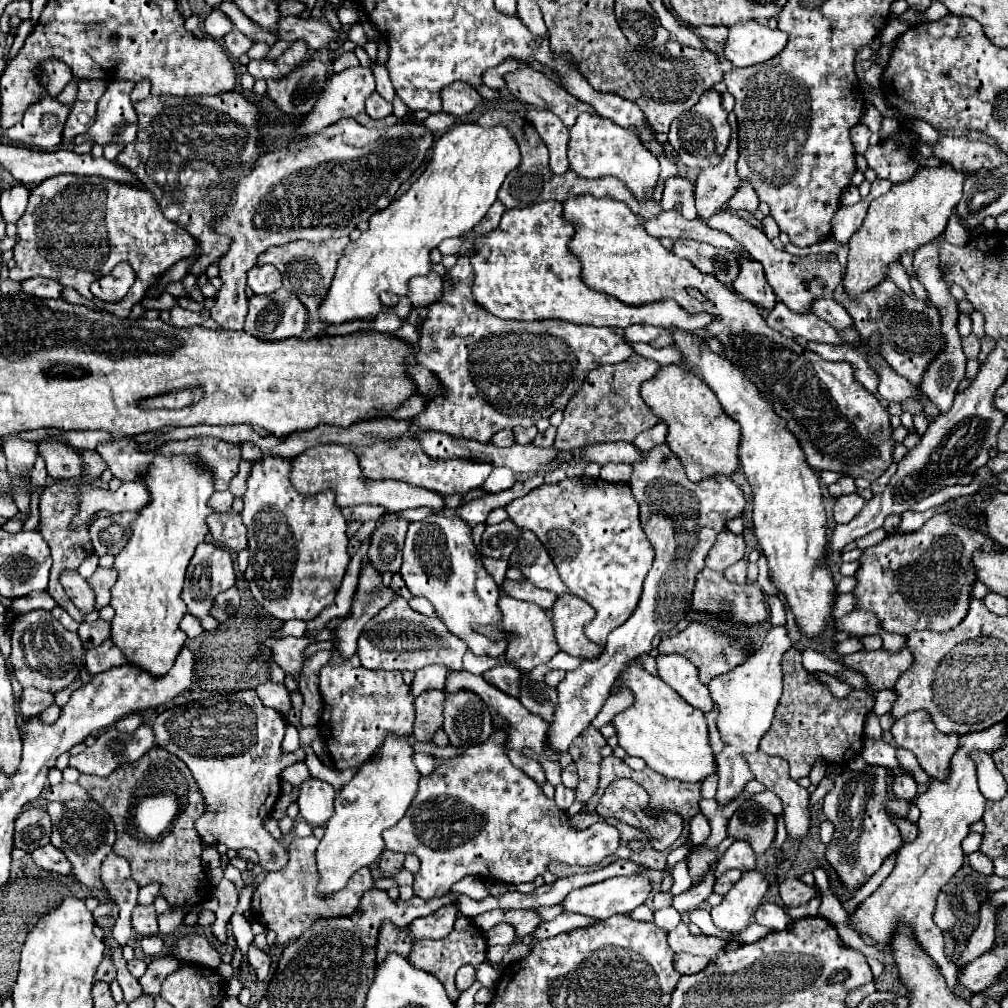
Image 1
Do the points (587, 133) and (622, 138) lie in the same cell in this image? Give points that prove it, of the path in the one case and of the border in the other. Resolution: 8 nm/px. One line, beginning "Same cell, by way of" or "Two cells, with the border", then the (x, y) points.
Same cell, by way of (605, 132)

